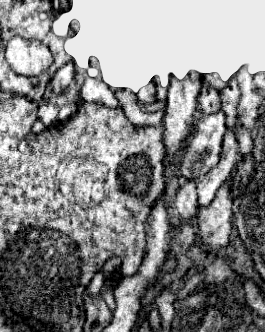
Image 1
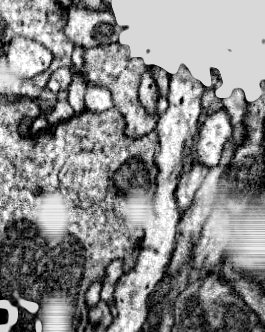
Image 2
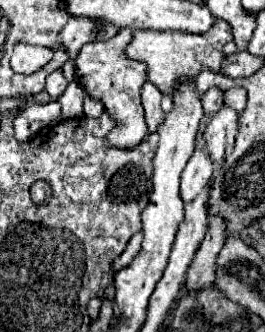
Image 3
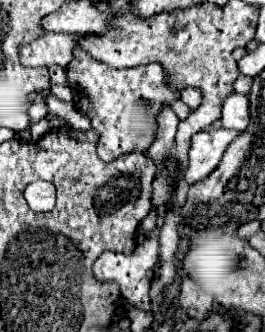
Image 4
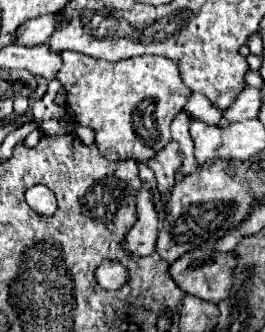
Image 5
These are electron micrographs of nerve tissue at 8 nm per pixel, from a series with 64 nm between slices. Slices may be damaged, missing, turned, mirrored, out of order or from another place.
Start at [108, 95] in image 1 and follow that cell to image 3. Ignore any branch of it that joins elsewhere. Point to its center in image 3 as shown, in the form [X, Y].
[93, 108]

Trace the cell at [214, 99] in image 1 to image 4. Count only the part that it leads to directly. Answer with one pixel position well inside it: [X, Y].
[196, 45]

